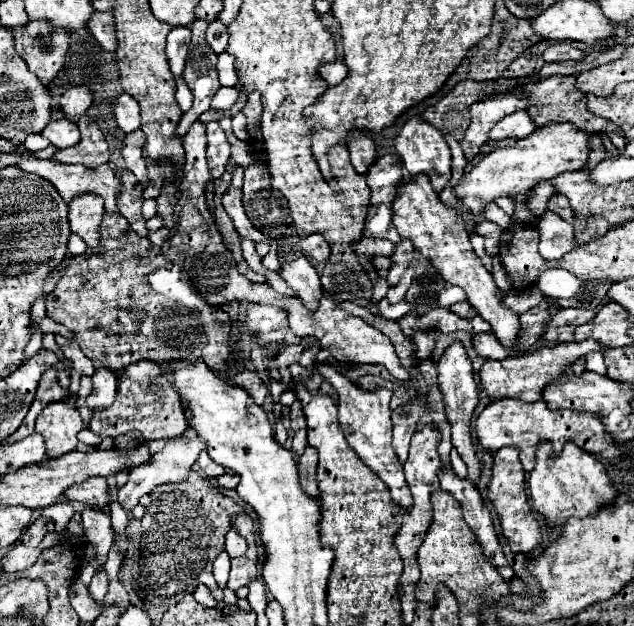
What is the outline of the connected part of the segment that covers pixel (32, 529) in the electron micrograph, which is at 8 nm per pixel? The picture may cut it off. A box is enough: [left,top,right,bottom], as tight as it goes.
[22,518,46,544]

